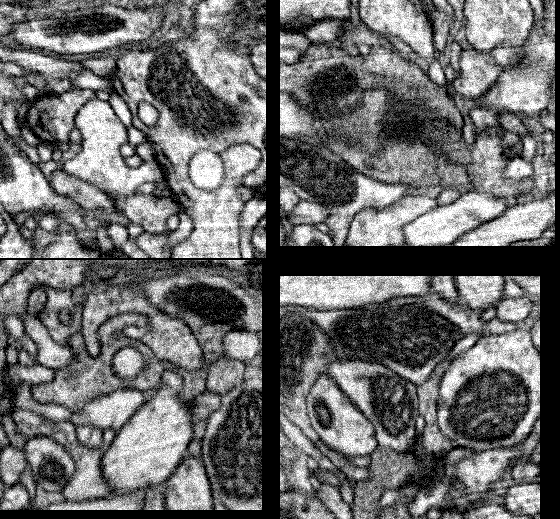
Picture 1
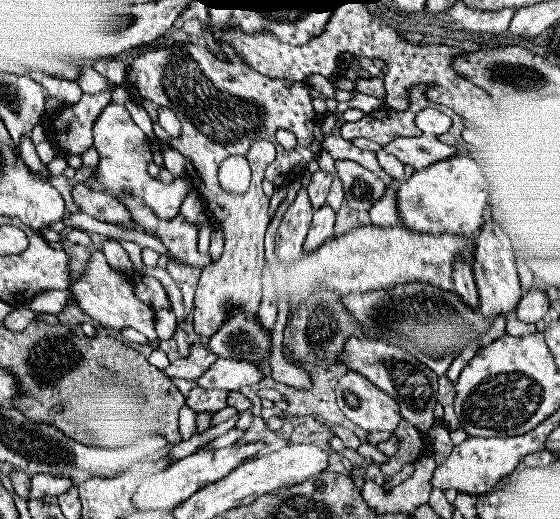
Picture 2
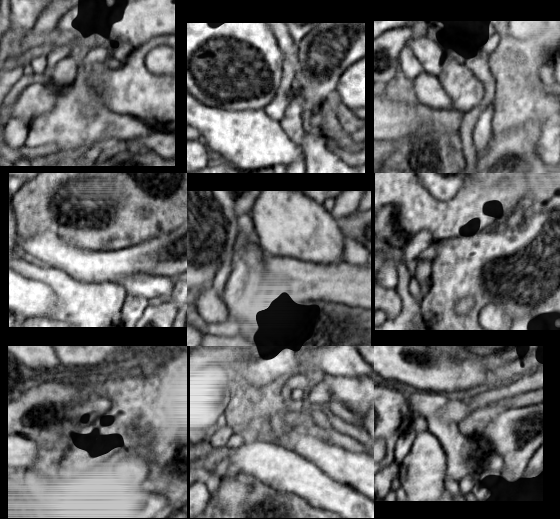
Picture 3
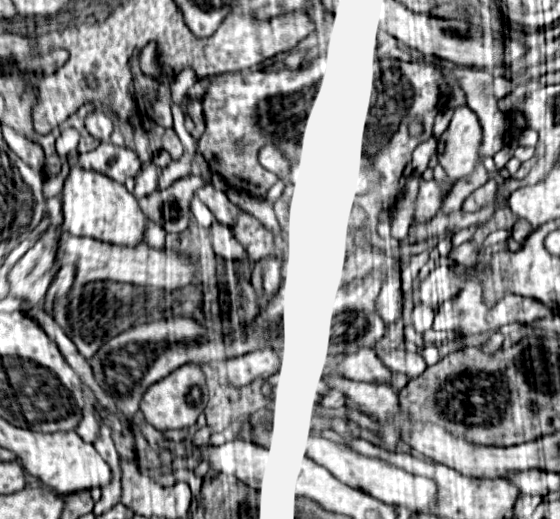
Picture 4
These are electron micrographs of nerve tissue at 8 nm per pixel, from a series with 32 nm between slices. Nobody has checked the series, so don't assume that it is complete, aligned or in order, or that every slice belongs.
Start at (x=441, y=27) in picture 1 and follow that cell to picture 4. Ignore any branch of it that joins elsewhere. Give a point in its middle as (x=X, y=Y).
(x=422, y=318)

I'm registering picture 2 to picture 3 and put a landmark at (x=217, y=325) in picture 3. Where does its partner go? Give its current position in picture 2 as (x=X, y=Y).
(x=528, y=323)

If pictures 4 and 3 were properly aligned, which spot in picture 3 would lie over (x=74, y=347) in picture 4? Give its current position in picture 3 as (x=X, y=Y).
(x=287, y=29)

